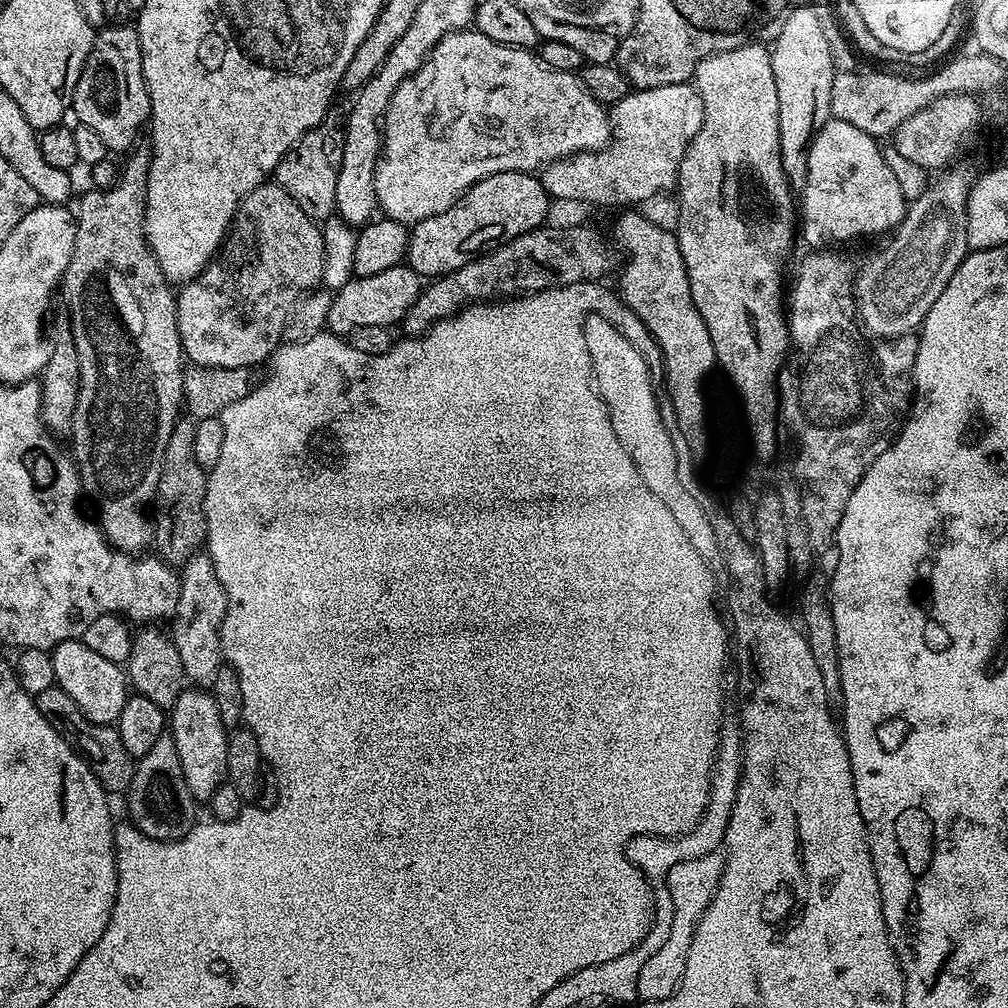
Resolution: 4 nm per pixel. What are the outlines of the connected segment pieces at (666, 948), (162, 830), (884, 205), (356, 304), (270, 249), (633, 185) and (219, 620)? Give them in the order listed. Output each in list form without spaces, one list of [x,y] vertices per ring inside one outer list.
[[[719,851],[702,854],[702,858],[690,858],[690,862],[678,862],[678,866],[670,866],[668,889],[672,903],[672,925],[670,938],[662,945],[662,950],[654,954],[642,965],[638,974],[638,994],[636,1000],[665,1000],[676,995],[680,979],[686,970],[690,942],[696,933],[696,923],[702,918],[704,911],[710,906],[714,894],[720,885],[724,873],[725,857]]]
[[[165,730],[154,747],[136,760],[136,773],[126,793],[127,819],[142,834],[155,840],[180,840],[198,822],[198,802],[186,786],[182,774],[182,758],[178,758],[178,746],[174,746],[171,731]]]
[[[829,118],[826,126],[822,126],[822,130],[818,130],[818,134],[812,139],[812,144],[808,147],[808,173],[802,185],[802,191],[798,196],[798,228],[802,233],[802,240],[809,245],[812,250],[824,250],[829,246],[840,246],[836,244],[844,244],[847,240],[856,240],[859,236],[880,236],[883,232],[891,233],[898,225],[904,221],[904,214],[906,211],[906,199],[902,194],[902,189],[898,184],[898,179],[894,176],[894,171],[891,170],[884,157],[885,149],[879,147],[877,137],[866,134],[866,130],[858,130],[858,126],[850,126],[850,122],[842,122],[835,118]]]
[[[403,263],[396,264],[382,274],[356,276],[334,292],[326,325],[327,331],[333,334],[347,334],[353,332],[358,326],[382,326],[391,329],[392,324],[399,325],[403,321],[404,315],[408,313],[410,306],[414,306],[414,302],[420,297],[421,291],[422,278],[414,269],[405,266]]]
[[[265,182],[260,184],[246,198],[240,202],[236,217],[232,219],[232,225],[228,228],[228,235],[225,236],[223,244],[220,245],[220,251],[212,257],[210,263],[198,273],[194,279],[187,281],[183,285],[184,289],[179,289],[176,298],[176,321],[178,322],[178,334],[180,335],[180,344],[184,348],[185,357],[195,367],[198,368],[252,368],[256,364],[263,365],[271,357],[272,353],[280,347],[284,334],[284,323],[290,314],[290,310],[297,304],[301,296],[307,292],[313,291],[322,284],[323,266],[324,266],[324,246],[321,225],[317,221],[304,213],[302,206],[286,194],[286,190],[275,182]]]
[[[691,83],[637,88],[611,105],[610,119],[612,139],[606,147],[597,152],[576,152],[544,165],[539,177],[553,201],[577,200],[580,204],[624,210],[654,199],[659,192],[673,191],[688,143],[704,121],[704,107]]]
[[[197,554],[183,567],[180,599],[176,601],[176,615],[170,620],[170,635],[178,646],[178,658],[182,658],[187,683],[197,689],[211,689],[214,678],[218,678],[218,670],[225,667],[224,651],[220,645],[220,627],[224,624],[227,609],[226,590],[218,580],[212,557]]]

